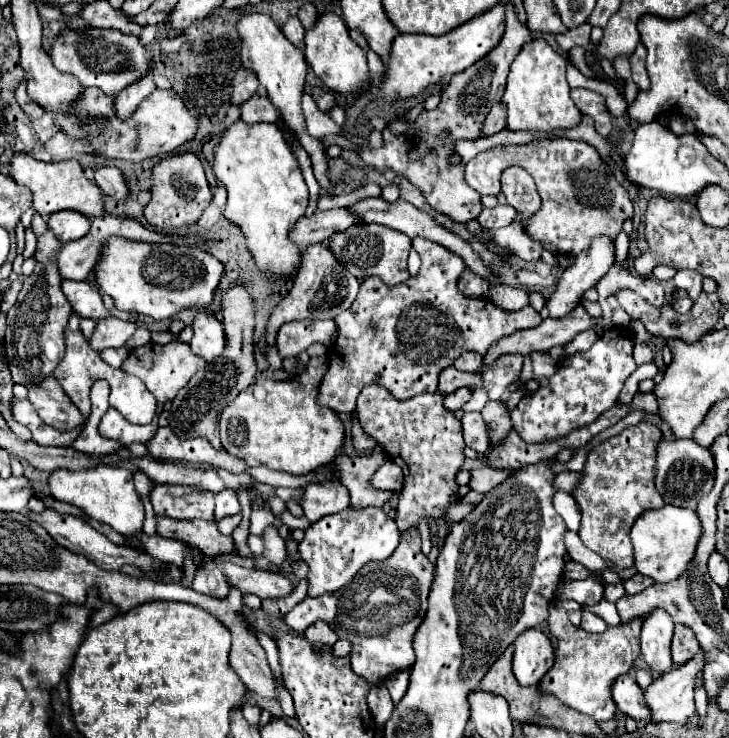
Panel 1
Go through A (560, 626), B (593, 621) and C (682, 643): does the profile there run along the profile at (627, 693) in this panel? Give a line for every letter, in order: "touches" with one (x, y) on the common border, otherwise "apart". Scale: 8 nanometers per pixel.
A: touches (610, 689)
B: apart
C: apart

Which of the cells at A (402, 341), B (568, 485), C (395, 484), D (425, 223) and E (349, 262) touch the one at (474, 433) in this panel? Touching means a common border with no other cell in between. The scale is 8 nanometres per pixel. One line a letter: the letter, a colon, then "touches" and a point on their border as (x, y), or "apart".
A: apart
B: apart
C: apart
D: apart
E: apart

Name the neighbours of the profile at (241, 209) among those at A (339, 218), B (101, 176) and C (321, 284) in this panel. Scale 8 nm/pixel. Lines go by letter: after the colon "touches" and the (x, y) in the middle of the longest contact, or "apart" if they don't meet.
A: touches (289, 231)
B: apart
C: touches (299, 263)

